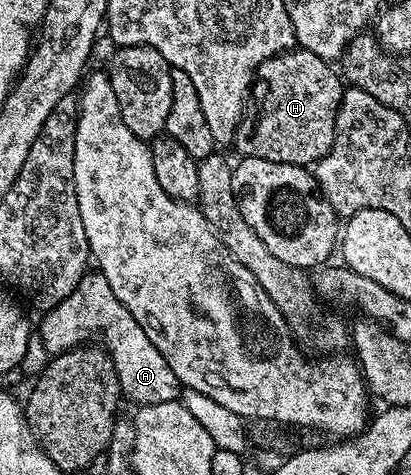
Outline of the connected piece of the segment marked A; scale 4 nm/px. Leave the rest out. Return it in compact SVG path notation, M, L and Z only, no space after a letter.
M89 270L83 275L78 288L70 293L59 305L46 311L40 318L41 324L37 326L37 336L41 338L41 344L49 356L64 354L73 347L84 345L92 340L100 340L104 349L107 350L117 370L118 382L122 395L135 401L136 405L145 406L179 400L183 392L182 383L177 380L177 374L169 367L168 361L157 351L145 330L133 320L133 316L114 296L109 282L98 270Z

